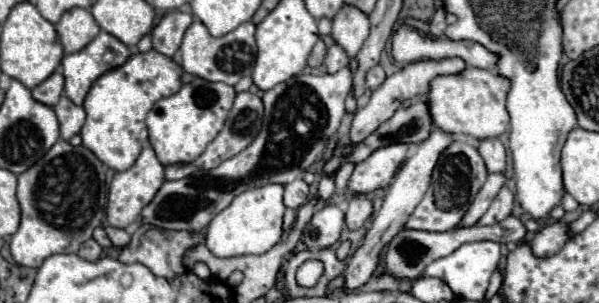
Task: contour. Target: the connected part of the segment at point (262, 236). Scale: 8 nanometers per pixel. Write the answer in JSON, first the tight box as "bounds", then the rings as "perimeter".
{"bounds":[204,183,282,257],"perimeter":[[[270,183],[264,187],[254,187],[250,191],[240,193],[224,211],[220,211],[204,233],[204,245],[216,257],[238,257],[238,255],[260,255],[266,253],[270,247],[282,241],[282,185]]]}

